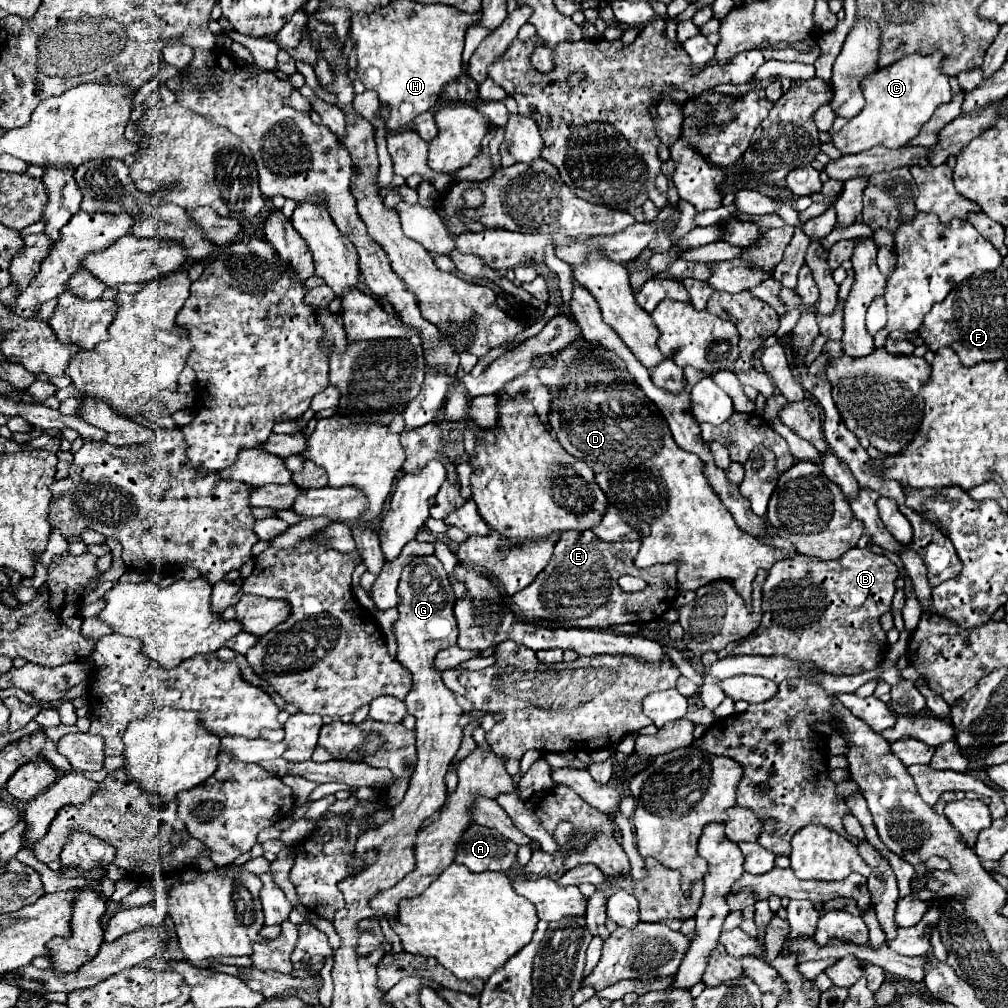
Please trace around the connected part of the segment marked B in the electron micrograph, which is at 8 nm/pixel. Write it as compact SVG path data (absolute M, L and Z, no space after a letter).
M851 548L837 560L817 560L797 554L791 560L779 560L767 574L763 584L763 620L761 626L747 638L727 644L719 658L735 654L759 654L759 656L785 656L799 662L813 662L819 670L843 676L859 674L863 670L875 668L887 648L887 636L881 630L881 614L891 610L891 600L895 594L895 580L899 572L897 566L883 554L875 554L871 548Z

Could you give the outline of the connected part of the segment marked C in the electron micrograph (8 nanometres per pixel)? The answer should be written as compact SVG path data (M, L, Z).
M933 52L929 56L911 54L895 62L891 68L885 68L879 74L863 80L861 88L867 104L837 134L833 134L833 146L843 156L847 156L865 152L873 146L901 148L909 144L919 134L921 126L933 116L933 112L941 104L947 104L953 96L949 88L949 78L943 72L939 72L941 58L943 56L939 56L939 52Z

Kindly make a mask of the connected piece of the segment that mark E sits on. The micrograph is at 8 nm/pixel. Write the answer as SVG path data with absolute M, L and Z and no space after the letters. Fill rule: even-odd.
M583 530L583 532L563 532L563 536L557 540L555 550L553 550L553 558L549 560L549 564L543 568L543 572L523 590L519 590L517 594L513 594L509 598L511 608L517 616L521 616L523 620L529 622L541 622L543 626L549 628L557 628L559 622L565 622L567 628L597 628L597 630L607 630L611 626L621 626L621 624L647 624L647 622L655 622L657 618L661 618L671 604L675 604L675 598L679 594L677 588L677 564L655 564L651 568L637 568L633 564L635 554L639 552L641 542L605 542L601 540L593 530ZM623 550L625 552L625 560L615 560L615 554ZM623 574L631 574L631 576L639 576L643 580L649 582L649 586L643 592L623 592L617 586L617 578Z

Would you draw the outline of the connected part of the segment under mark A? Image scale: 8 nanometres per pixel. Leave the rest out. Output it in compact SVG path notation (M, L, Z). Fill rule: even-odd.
M471 824L455 848L455 862L467 866L471 872L497 870L505 872L513 864L517 844L501 836L499 832Z

